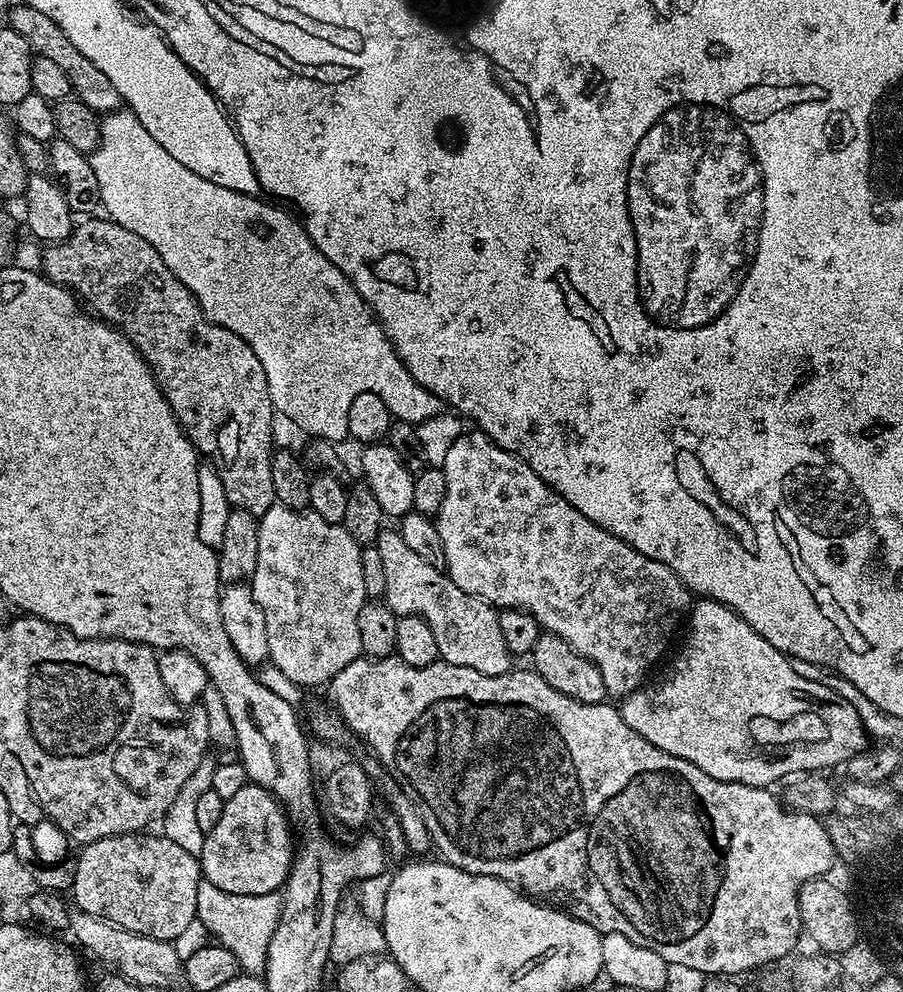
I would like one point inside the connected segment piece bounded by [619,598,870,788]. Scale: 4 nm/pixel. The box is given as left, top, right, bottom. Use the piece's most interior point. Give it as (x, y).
(731, 704)

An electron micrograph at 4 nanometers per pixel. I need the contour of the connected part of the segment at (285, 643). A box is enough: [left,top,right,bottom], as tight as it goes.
[250,503,366,686]

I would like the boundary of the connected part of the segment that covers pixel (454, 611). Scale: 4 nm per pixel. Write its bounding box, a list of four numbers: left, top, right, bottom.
[374,530,514,676]

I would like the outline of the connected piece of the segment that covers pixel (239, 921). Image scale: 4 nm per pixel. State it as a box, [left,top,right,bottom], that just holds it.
[196,879,280,974]

